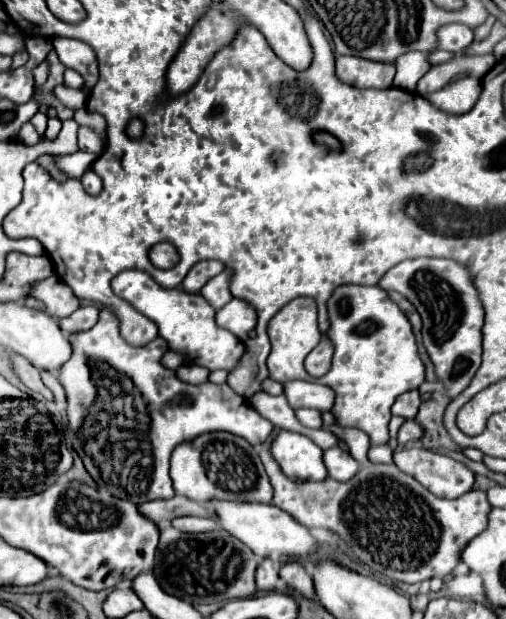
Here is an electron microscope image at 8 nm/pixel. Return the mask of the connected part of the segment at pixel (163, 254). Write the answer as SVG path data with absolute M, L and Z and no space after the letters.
M158 243L150 249L150 261L158 269L170 269L180 261L180 255L172 243Z

